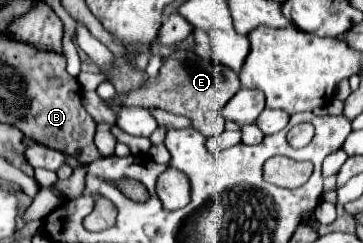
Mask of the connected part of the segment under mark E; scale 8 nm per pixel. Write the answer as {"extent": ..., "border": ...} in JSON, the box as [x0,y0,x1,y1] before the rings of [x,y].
{"extent":[118,50,240,138],"border":[[[176,50],[170,58],[164,60],[160,74],[156,78],[150,78],[144,88],[130,92],[128,96],[118,96],[118,100],[126,106],[156,106],[166,112],[186,116],[192,126],[202,132],[206,138],[218,136],[224,132],[224,118],[222,108],[226,102],[238,92],[240,80],[238,74],[222,64],[214,64],[212,60],[198,58],[194,52],[188,50]]]}

